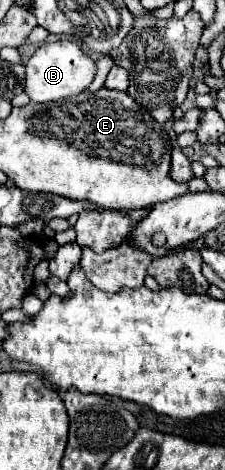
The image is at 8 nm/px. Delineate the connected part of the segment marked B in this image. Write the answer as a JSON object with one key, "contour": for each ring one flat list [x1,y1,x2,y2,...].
{"contour":[[53,41,37,47,37,51,27,61,25,73,25,93,29,95,31,103,49,103,57,99,65,99,71,95,79,95,85,91,93,77,95,77,95,63,93,59,83,53,83,49,73,41]]}

